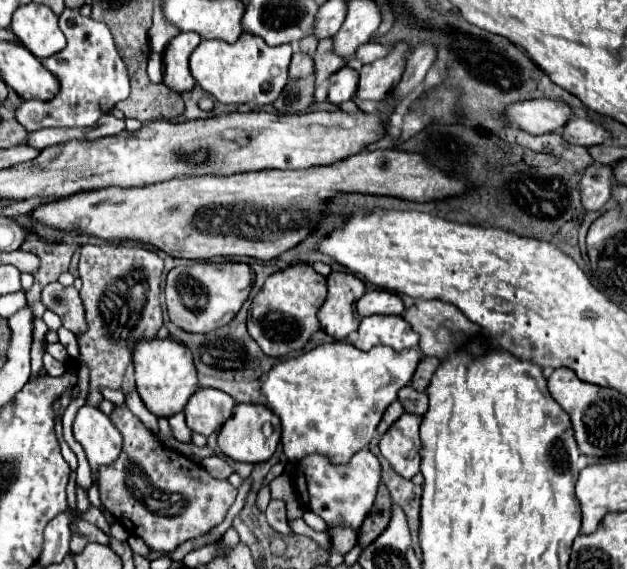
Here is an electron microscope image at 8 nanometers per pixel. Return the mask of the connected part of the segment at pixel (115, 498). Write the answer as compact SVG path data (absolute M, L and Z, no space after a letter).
M115 406L109 418L123 436L123 448L115 462L99 468L99 494L103 506L129 534L139 536L149 550L171 552L187 540L209 534L223 522L235 502L237 488L227 480L213 478L201 464L161 444L127 406Z

